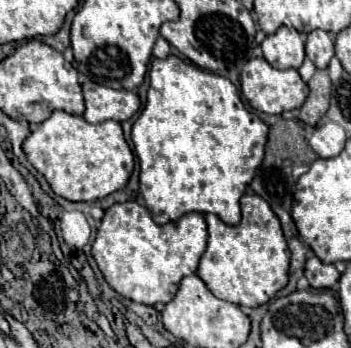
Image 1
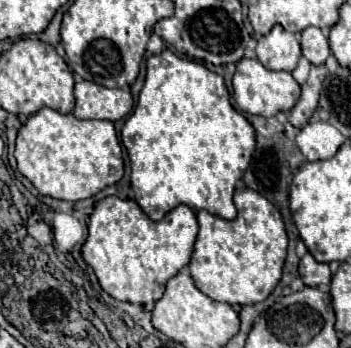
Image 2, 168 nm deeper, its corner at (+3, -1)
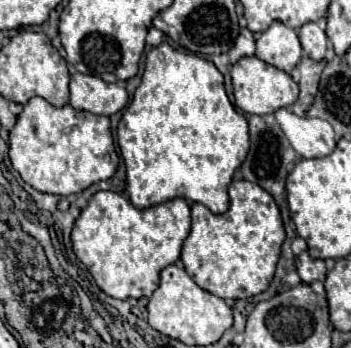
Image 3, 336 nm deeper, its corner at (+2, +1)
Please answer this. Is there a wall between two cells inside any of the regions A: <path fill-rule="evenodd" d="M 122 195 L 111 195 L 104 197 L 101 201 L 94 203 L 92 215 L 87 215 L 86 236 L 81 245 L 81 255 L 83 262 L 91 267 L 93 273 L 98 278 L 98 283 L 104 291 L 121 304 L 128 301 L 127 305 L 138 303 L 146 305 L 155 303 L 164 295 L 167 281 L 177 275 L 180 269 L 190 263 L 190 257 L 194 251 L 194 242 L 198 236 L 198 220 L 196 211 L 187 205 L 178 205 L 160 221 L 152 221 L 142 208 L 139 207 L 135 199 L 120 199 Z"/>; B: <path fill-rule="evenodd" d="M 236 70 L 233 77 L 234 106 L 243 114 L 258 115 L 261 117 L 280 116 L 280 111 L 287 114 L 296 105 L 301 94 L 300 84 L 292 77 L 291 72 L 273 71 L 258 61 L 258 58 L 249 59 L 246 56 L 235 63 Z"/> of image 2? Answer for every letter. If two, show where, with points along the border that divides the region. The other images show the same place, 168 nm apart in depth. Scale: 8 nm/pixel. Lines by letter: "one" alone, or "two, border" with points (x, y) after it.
A: one
B: one

